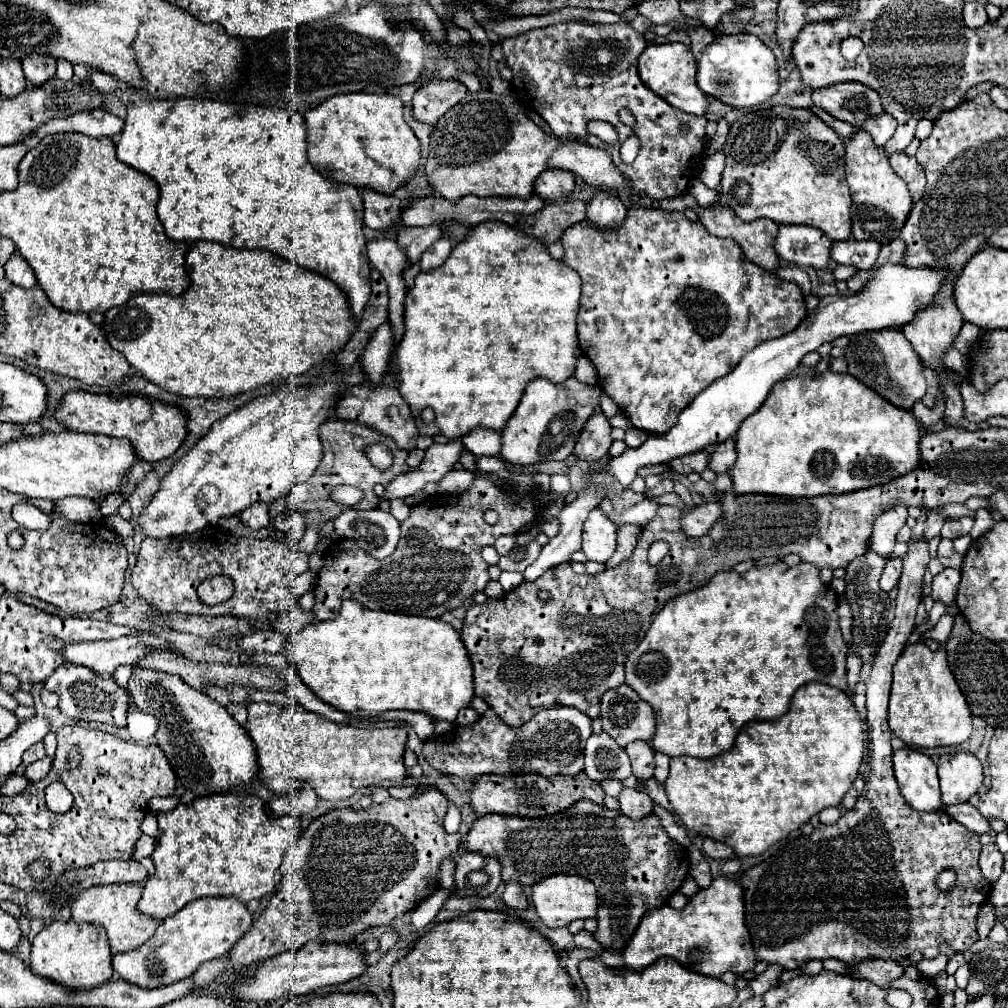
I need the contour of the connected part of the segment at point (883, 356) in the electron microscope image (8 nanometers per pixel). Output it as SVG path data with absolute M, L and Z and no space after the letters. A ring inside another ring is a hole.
M884 329L872 333L858 333L850 337L846 347L848 373L862 381L866 387L874 389L880 397L890 401L892 405L912 411L914 403L926 395L926 379L922 373L922 361L908 345L908 339L900 329Z

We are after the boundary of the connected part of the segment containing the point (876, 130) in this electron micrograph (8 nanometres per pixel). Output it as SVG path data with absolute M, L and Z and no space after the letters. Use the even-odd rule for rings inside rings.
M882 113L882 115L876 115L876 117L868 117L860 129L868 131L870 137L874 139L874 143L878 147L882 147L894 135L896 119L892 119L888 113Z

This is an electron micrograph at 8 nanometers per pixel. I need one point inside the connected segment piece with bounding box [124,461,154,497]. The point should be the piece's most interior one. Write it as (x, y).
(138, 473)

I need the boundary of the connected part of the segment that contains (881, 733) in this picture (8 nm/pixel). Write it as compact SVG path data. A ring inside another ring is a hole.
M920 537L916 543L910 543L908 545L908 553L906 557L902 559L904 561L904 567L902 567L902 575L900 575L900 583L898 583L898 597L896 597L896 607L894 607L894 619L888 627L888 633L876 653L876 659L874 659L874 665L872 665L872 671L870 671L870 677L866 681L866 707L868 707L868 755L866 755L866 767L864 767L864 781L866 781L866 791L858 797L854 809L846 811L838 823L834 825L824 825L820 823L810 835L798 835L794 839L790 839L784 847L780 847L776 851L776 855L772 855L770 859L766 859L764 863L748 869L746 873L742 873L740 877L740 883L742 883L742 889L744 889L744 901L746 901L746 923L748 923L748 931L752 935L752 943L754 943L754 951L758 955L760 961L764 963L776 963L784 969L798 969L802 967L804 963L808 961L824 961L828 957L834 957L838 961L844 961L846 965L854 965L854 963L862 963L862 961L868 961L868 959L886 959L886 961L900 961L904 957L910 957L912 951L922 951L926 947L938 947L940 943L948 943L956 953L964 953L966 949L970 949L976 941L978 941L978 933L976 933L976 917L978 917L978 911L980 907L988 901L990 897L990 891L992 891L992 885L988 885L988 881L984 881L982 873L980 873L980 867L978 867L978 855L980 855L980 835L974 833L974 831L968 831L964 825L960 825L958 821L954 821L950 815L946 815L944 811L930 811L930 813L920 813L916 809L912 809L902 797L900 797L900 789L896 785L896 779L894 779L894 771L892 771L892 747L890 747L890 727L888 727L888 721L886 721L886 709L888 709L888 697L890 697L890 683L892 683L892 667L896 663L896 659L900 657L906 641L908 641L908 635L914 631L916 623L914 623L914 617L916 617L916 607L922 599L922 583L924 583L924 573L928 569L928 561L930 561L930 553L928 553L928 541L924 541L924 537ZM944 869L952 869L956 873L956 881L954 881L954 887L952 889L946 889L942 891L938 885L936 885L936 879L938 875L944 871Z

